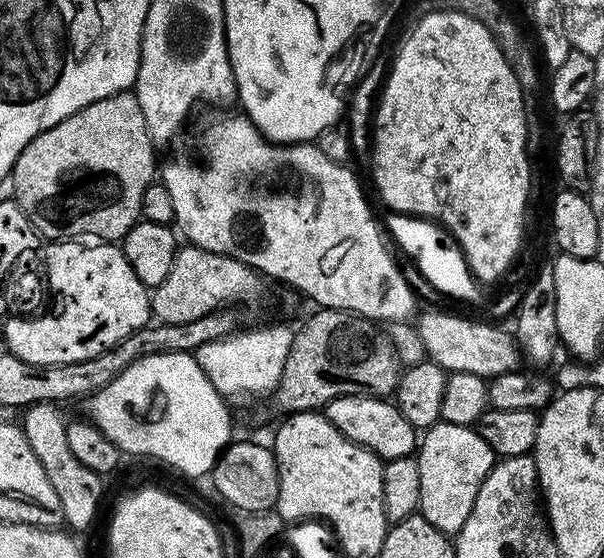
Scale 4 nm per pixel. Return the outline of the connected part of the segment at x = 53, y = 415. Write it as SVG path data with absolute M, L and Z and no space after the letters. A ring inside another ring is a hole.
M33 403L25 408L23 415L26 416L20 420L20 426L28 445L32 445L32 453L36 453L40 465L44 465L44 473L48 473L48 482L52 484L52 489L56 489L56 497L60 497L65 526L71 532L86 531L98 515L104 479L103 476L92 473L92 469L86 468L73 455L72 448L68 445L67 416L62 416L58 411L61 410L53 403Z

